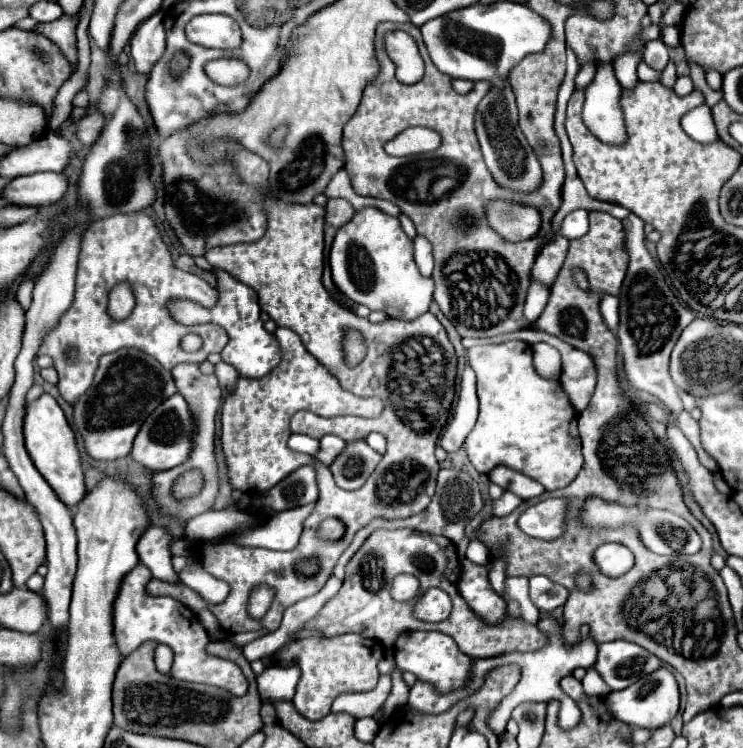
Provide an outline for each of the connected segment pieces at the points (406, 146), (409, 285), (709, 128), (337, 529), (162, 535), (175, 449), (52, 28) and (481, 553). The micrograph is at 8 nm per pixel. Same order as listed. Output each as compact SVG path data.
M408 127L400 135L396 135L392 141L388 141L388 153L396 157L412 155L412 153L426 153L438 149L442 143L442 137L428 129L428 127Z
M364 207L344 223L330 249L330 267L336 287L352 301L368 309L386 311L388 317L416 319L428 311L432 301L434 281L420 275L414 263L412 239L400 227L400 221L376 207Z
M702 105L700 109L689 111L686 121L682 121L682 129L698 143L712 143L720 139L708 105Z
M330 517L330 519L322 521L320 527L318 527L318 537L322 541L336 541L342 535L344 535L344 525L336 517Z
M150 527L142 533L142 537L136 545L136 553L140 557L140 563L144 563L156 579L176 583L180 579L174 573L172 563L170 563L170 557L172 557L170 555L170 541L172 541L170 533L166 533L160 527Z
M174 393L172 397L168 397L168 401L162 401L158 405L158 409L154 413L150 413L150 417L142 423L142 427L134 439L134 447L132 447L134 461L138 461L140 465L144 465L150 471L164 471L164 469L172 469L172 467L180 465L190 455L192 429L194 429L194 421L188 413L186 401L182 395Z
M62 15L58 21L52 23L38 23L32 31L38 35L48 37L54 45L60 47L62 55L68 59L72 69L78 67L78 55L76 55L76 27L78 27L80 15Z
M472 539L466 551L466 559L470 559L476 565L490 565L490 549L482 541Z

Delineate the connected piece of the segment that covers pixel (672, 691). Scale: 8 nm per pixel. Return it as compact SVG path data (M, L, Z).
M660 667L660 669L652 671L648 677L642 677L640 681L636 681L634 685L621 691L608 693L606 705L616 719L620 719L632 727L644 727L644 729L654 731L662 725L668 725L672 721L672 717L678 713L678 705L680 705L678 683L676 683L674 675L670 673L670 669Z

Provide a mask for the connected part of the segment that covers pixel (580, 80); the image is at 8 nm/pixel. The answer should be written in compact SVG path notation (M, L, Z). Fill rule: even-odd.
M594 63L584 64L575 79L576 89L585 89L593 80L595 72L596 65Z

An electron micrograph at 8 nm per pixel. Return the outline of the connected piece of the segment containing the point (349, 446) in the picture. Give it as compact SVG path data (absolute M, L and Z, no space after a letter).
M358 439L352 443L346 443L344 451L334 459L330 465L330 471L338 483L338 487L344 489L358 489L362 483L366 483L366 477L372 475L372 471L382 461L382 455L374 451L366 439Z

